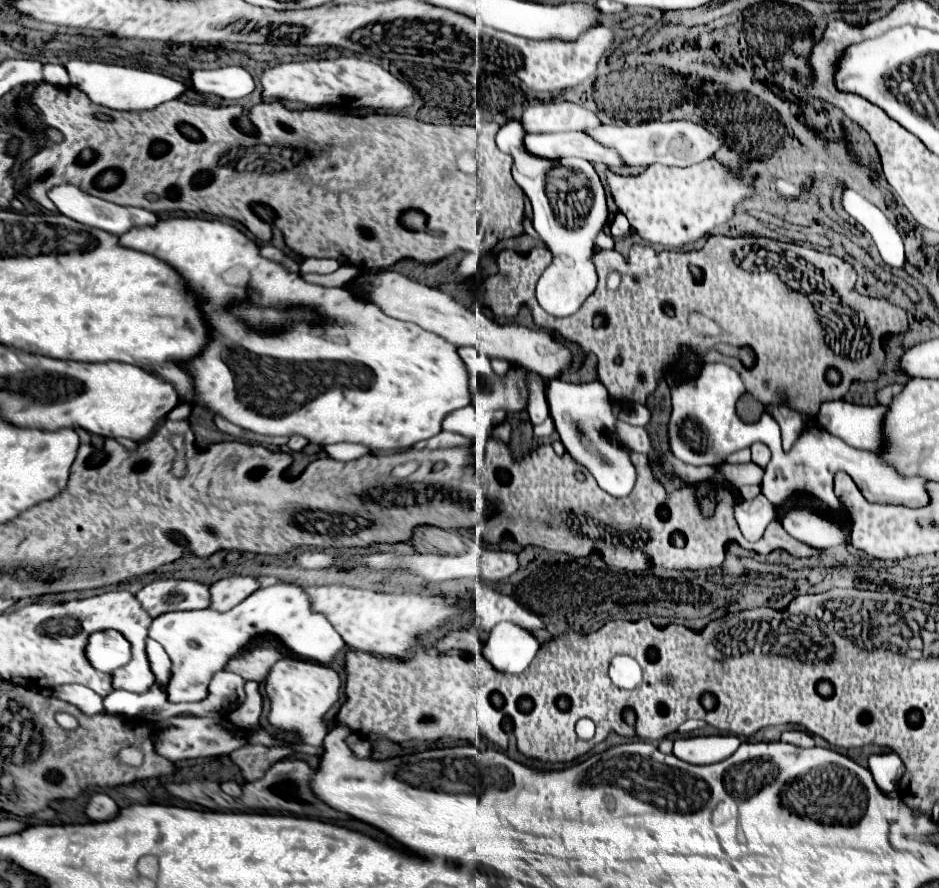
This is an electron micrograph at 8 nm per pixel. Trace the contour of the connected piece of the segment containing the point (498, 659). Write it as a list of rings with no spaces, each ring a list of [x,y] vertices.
[[[498,623],[490,633],[482,655],[498,671],[518,675],[528,669],[538,649],[540,643],[530,631],[514,623]]]

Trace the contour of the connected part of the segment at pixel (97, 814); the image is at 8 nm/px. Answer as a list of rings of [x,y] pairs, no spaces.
[[[96,793],[88,807],[86,807],[86,817],[94,823],[102,823],[102,821],[110,821],[118,815],[118,805],[114,803],[114,799],[110,799],[108,795],[102,795],[102,793]]]

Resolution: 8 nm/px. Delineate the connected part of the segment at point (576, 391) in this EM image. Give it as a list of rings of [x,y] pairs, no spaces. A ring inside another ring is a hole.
[[[540,379],[544,385],[544,397],[550,409],[552,419],[556,419],[558,435],[562,437],[562,443],[566,445],[566,451],[584,465],[598,481],[598,485],[614,495],[614,497],[626,497],[636,481],[636,469],[630,463],[628,447],[616,437],[614,423],[616,417],[610,411],[610,397],[608,391],[604,391],[604,385],[598,381],[586,383],[586,385],[574,385],[560,379]]]

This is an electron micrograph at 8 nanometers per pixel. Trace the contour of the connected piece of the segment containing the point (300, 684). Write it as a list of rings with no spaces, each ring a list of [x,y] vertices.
[[[284,657],[274,663],[266,677],[266,693],[270,699],[270,725],[282,733],[296,733],[304,745],[322,747],[326,735],[324,715],[338,701],[336,675],[338,673],[326,665],[304,661],[298,657]]]

